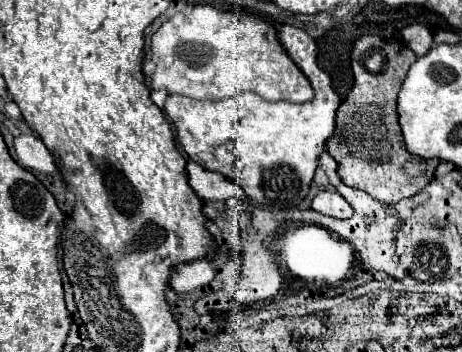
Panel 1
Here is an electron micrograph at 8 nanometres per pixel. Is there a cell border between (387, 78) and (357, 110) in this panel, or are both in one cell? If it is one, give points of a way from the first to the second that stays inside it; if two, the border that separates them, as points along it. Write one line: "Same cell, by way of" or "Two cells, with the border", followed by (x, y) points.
Same cell, by way of (370, 92)

